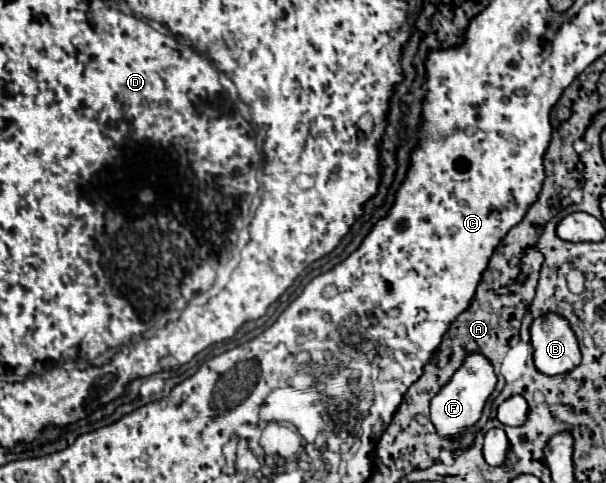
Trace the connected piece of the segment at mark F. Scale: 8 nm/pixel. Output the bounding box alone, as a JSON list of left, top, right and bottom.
[431,353,497,437]

